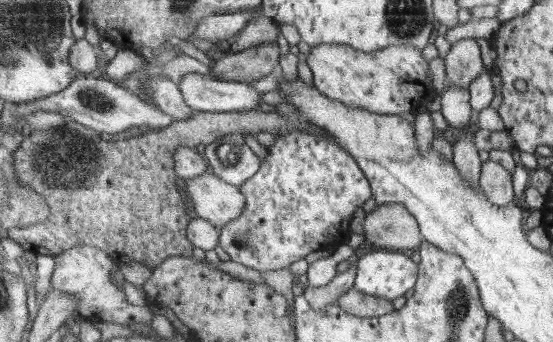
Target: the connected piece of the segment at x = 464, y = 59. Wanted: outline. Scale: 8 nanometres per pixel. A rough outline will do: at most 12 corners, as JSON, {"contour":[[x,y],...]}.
{"contour":[[475,38],[446,55],[446,87],[468,89],[485,68]]}

